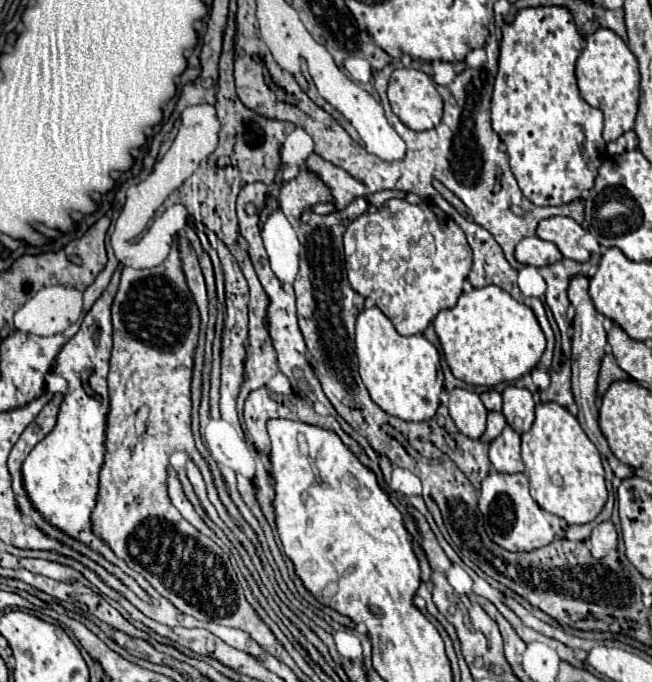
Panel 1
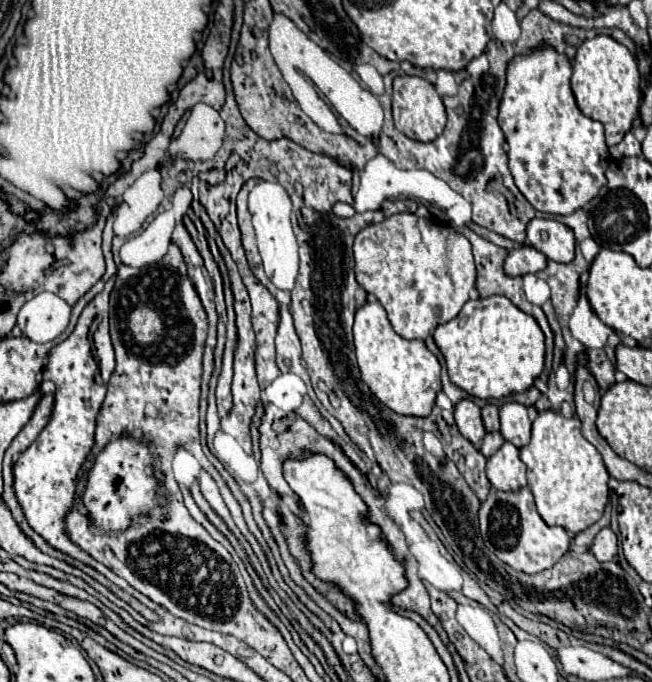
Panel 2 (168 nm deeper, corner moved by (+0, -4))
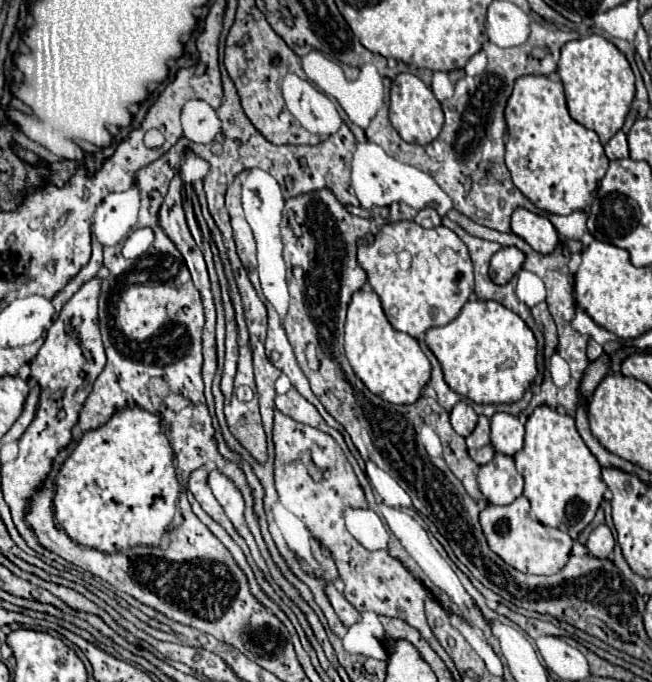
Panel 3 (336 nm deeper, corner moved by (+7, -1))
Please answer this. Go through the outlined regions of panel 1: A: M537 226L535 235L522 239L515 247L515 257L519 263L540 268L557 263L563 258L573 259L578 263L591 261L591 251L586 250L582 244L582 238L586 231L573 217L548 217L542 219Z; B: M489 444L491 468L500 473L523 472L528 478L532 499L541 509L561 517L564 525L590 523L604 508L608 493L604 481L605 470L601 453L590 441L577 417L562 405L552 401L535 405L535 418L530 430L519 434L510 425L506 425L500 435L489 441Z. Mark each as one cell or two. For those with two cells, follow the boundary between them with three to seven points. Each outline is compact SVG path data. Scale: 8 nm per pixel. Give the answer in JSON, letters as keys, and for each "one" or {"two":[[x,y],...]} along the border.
{"A":{"two":[[535,235],[549,240],[563,257]]},"B":{"two":[[521,434],[520,457],[524,466],[523,472]]}}

